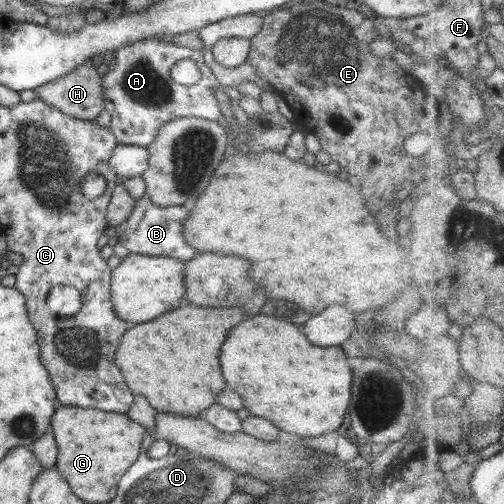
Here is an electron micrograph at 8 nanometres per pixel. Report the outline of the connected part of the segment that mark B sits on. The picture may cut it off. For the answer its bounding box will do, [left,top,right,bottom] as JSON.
[113,197,197,261]

